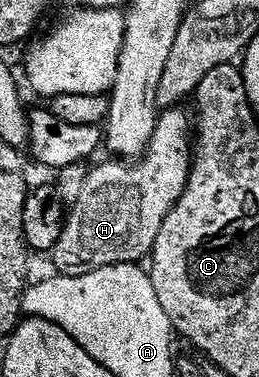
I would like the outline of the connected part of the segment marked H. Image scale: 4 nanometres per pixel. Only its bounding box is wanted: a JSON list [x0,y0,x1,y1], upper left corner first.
[50,106,194,276]

